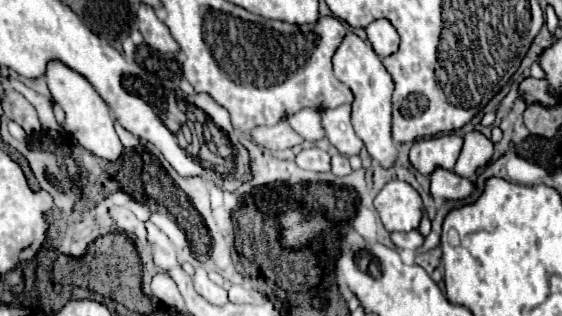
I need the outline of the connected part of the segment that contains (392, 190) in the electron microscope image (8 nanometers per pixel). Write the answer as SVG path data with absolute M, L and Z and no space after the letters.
M388 182L376 196L374 206L388 232L408 232L412 228L418 228L420 224L422 198L408 182Z

